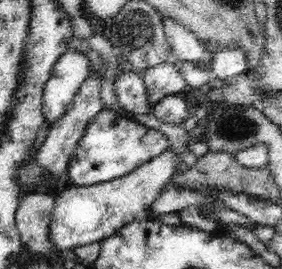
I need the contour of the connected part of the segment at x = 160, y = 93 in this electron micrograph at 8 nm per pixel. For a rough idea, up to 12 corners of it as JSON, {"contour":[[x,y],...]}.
{"contour":[[169,59],[141,73],[149,106],[188,86]]}

